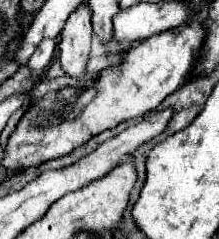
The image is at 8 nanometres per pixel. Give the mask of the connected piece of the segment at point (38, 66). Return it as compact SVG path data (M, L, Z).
M44 39L44 41L38 45L36 53L34 53L34 55L30 57L30 61L26 63L26 65L32 69L32 75L34 75L34 77L40 75L40 73L48 67L50 57L52 57L52 53L54 53L54 47L56 47L56 41L54 41L54 39Z

